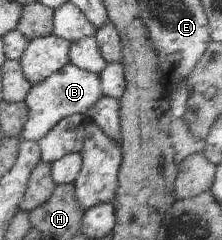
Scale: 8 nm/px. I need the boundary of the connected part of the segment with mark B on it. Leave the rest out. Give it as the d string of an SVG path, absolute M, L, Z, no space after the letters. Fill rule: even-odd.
M69 62L61 71L53 73L49 79L32 85L27 97L24 99L28 107L28 119L21 131L20 140L38 142L54 125L57 125L63 118L75 114L86 116L94 103L103 96L101 91L101 80L99 75L79 69Z

